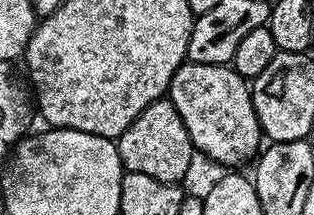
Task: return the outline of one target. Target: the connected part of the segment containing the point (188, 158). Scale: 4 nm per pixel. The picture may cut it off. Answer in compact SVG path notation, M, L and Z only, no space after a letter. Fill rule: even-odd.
M159 100L148 104L140 116L125 132L117 138L118 151L122 157L122 165L131 174L152 176L152 180L181 183L182 177L190 170L196 159L196 151L188 136L188 128L184 128L184 120L180 120L180 112L168 100Z

